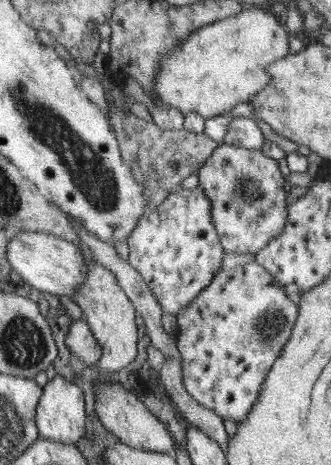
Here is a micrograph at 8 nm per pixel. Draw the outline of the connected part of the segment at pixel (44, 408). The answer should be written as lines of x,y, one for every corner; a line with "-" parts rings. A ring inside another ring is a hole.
61,375
47,381
44,385
44,395
38,407
38,430
41,438
51,441
76,444
88,432
88,414
86,413
86,397
83,391
75,384

